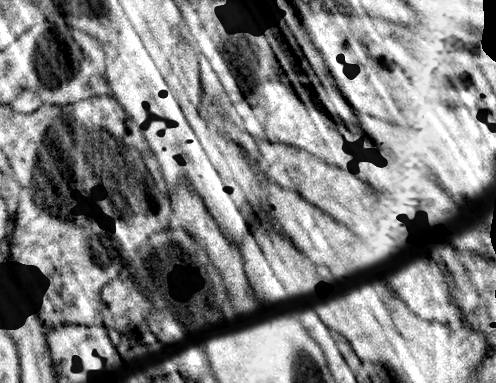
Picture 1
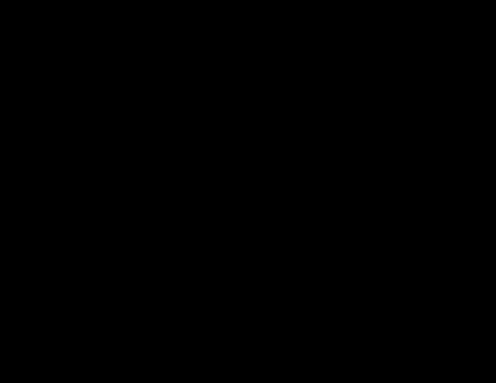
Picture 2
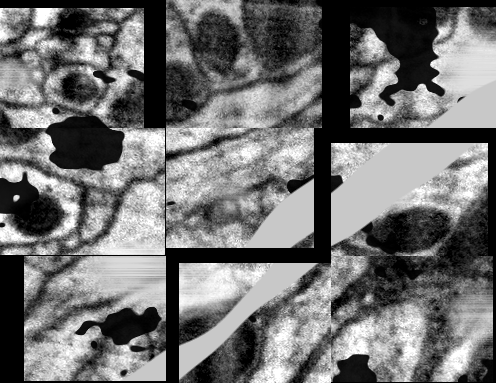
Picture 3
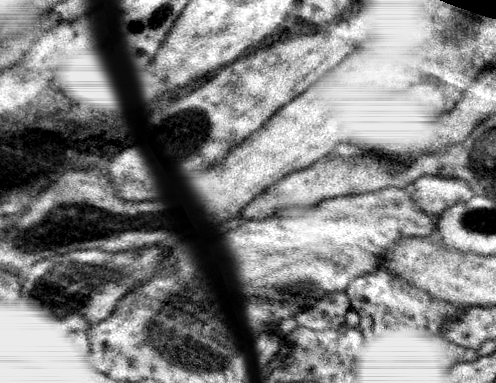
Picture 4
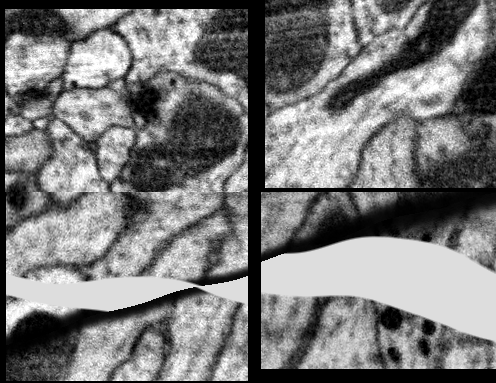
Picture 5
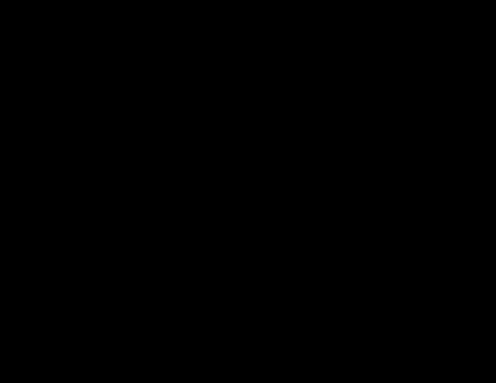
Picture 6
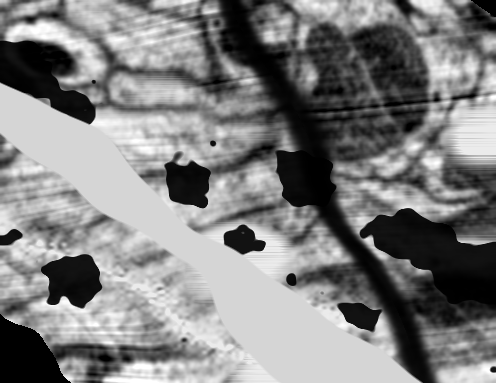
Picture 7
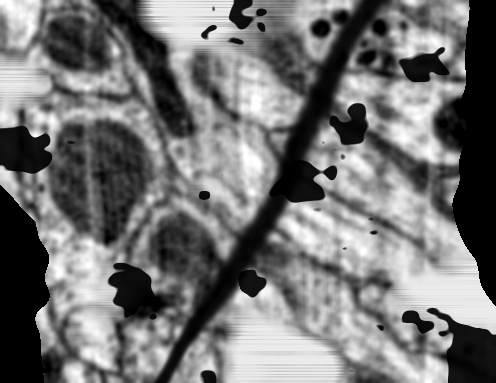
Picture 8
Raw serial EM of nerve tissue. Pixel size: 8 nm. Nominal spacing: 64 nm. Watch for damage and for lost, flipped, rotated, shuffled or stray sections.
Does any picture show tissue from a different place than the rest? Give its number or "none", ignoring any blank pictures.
none

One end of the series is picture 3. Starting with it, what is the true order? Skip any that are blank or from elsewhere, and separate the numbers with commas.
3, 1, 7, 5, 8, 4

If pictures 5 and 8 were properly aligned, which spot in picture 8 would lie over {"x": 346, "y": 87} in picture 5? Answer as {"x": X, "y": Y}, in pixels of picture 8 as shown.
{"x": 164, "y": 110}

